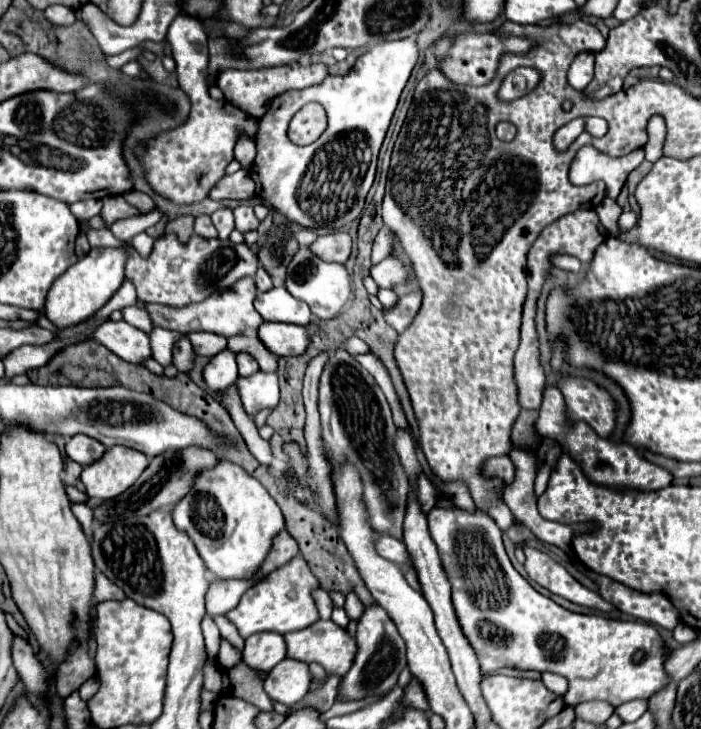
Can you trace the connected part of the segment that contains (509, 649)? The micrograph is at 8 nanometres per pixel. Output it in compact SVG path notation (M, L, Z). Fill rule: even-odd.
M435 506L429 514L429 534L437 544L441 566L451 582L453 590L453 608L459 620L463 634L473 646L481 670L493 672L497 668L517 668L517 670L537 670L537 672L553 672L561 674L569 680L569 690L565 704L577 706L589 700L605 700L609 704L623 704L629 700L645 698L649 700L657 690L667 684L667 674L663 668L663 650L665 644L659 632L641 622L633 620L611 620L602 614L581 614L565 610L555 604L551 598L539 594L509 562L502 540L502 531L495 526L493 518L475 508L475 512L467 512L461 508L441 508ZM493 554L497 558L499 568L493 572Z

